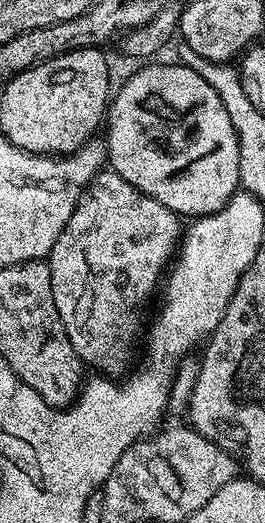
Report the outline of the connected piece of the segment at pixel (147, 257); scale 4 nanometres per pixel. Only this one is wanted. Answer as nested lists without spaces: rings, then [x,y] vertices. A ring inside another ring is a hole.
[[[103,169],[98,172],[85,188],[71,221],[67,221],[63,233],[59,233],[59,241],[55,241],[47,257],[55,309],[59,309],[67,337],[82,361],[102,367],[105,373],[121,371],[128,365],[129,346],[133,343],[133,330],[137,327],[136,311],[152,297],[156,287],[158,290],[182,238],[182,216],[155,201],[155,197],[135,189],[135,185],[123,181],[117,171]]]

